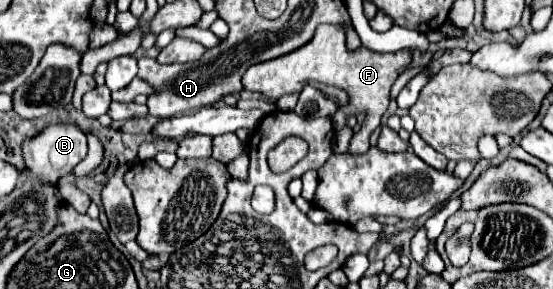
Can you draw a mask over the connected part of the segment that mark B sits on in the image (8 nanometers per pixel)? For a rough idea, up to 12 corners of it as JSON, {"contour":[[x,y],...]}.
{"contour":[[76,125],[46,127],[22,145],[26,177],[56,185],[86,157]]}

